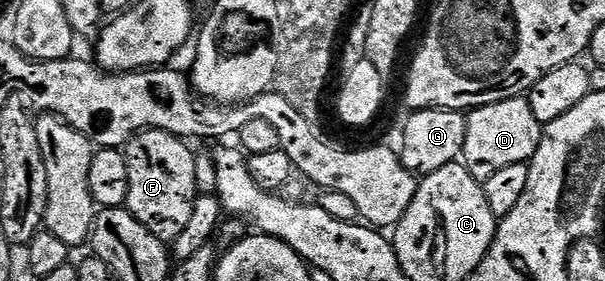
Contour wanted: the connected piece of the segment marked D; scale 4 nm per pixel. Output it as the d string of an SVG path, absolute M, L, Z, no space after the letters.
M526 96L472 109L466 114L466 118L467 134L461 161L480 183L485 183L504 167L530 162L531 156L543 142L545 127L537 119L537 115L533 115L533 107Z

